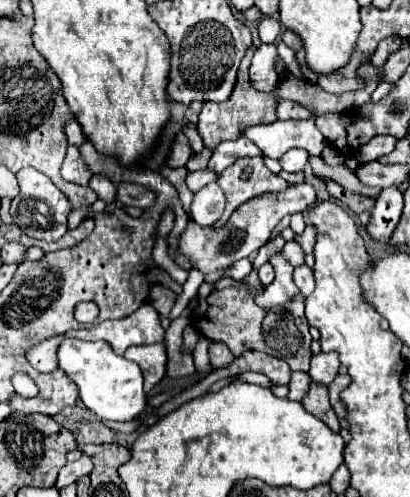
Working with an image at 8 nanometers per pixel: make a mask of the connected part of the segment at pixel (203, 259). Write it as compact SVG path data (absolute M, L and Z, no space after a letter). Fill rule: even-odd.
M306 182L290 184L286 190L280 190L276 194L262 194L258 198L244 202L242 206L238 206L238 210L234 210L234 214L228 218L226 226L222 226L218 230L202 228L190 220L182 238L178 240L178 246L190 260L194 260L194 268L198 268L204 274L210 274L218 268L226 268L234 260L250 256L254 250L258 250L260 246L264 246L268 242L272 230L284 216L290 216L294 212L304 212L314 202L316 202L316 192L310 184L306 184Z

